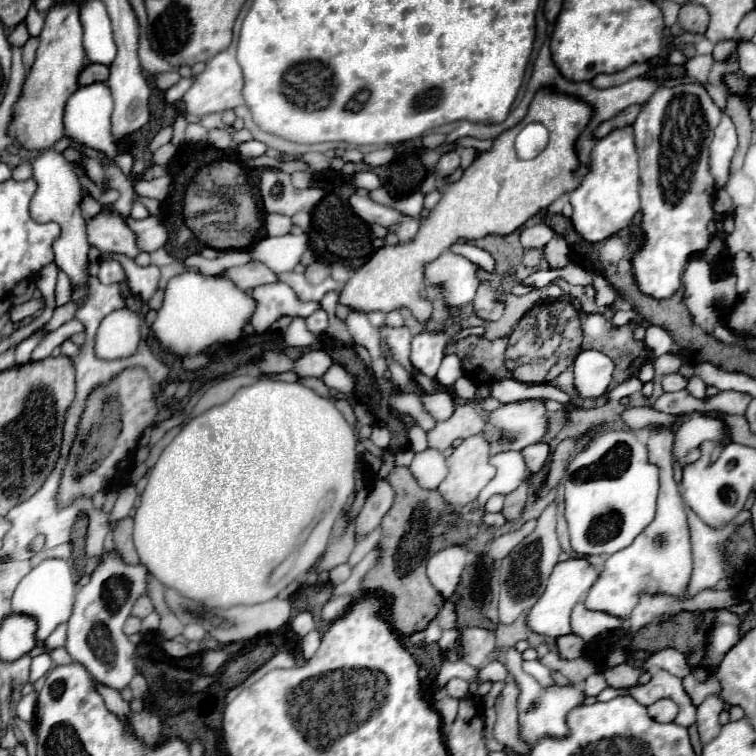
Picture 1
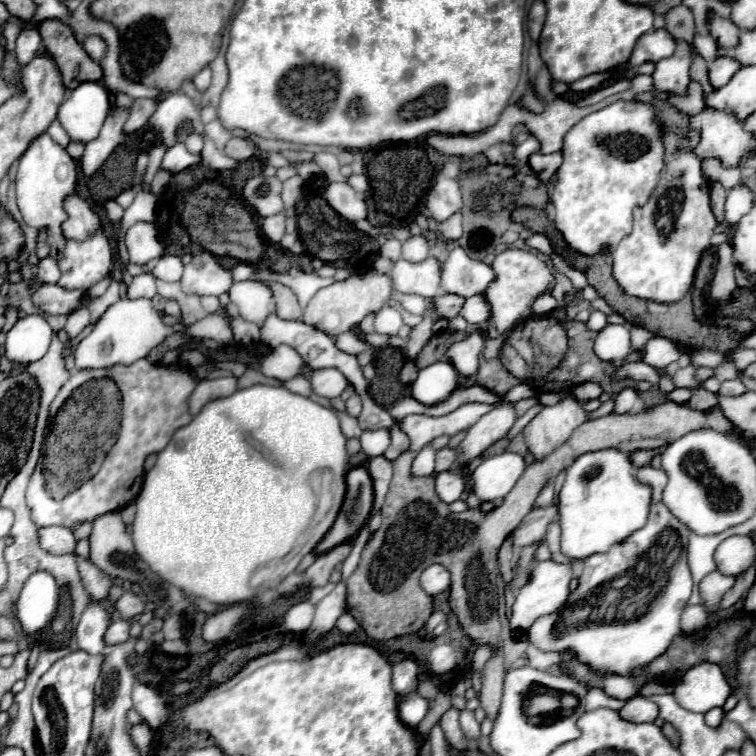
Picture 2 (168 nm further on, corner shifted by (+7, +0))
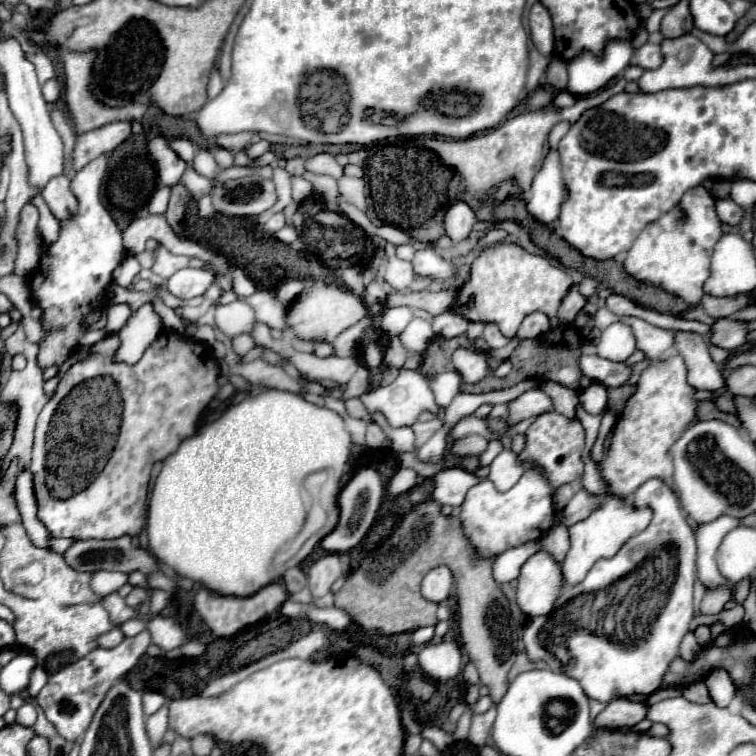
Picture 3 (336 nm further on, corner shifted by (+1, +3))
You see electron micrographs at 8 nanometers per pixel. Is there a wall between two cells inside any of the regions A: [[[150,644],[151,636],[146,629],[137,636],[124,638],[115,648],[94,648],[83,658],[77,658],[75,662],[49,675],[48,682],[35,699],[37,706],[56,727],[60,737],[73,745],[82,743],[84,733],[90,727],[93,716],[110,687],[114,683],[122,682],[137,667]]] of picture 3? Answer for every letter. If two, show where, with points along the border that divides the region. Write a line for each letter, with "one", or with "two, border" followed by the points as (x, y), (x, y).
A: one

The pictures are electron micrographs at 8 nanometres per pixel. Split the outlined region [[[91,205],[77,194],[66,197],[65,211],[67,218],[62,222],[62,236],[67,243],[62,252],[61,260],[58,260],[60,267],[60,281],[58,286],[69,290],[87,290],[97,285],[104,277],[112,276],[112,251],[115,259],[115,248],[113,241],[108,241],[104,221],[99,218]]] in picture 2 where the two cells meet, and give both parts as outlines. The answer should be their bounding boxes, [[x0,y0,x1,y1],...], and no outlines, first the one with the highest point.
[[62,194,104,240],[58,229,115,290]]

